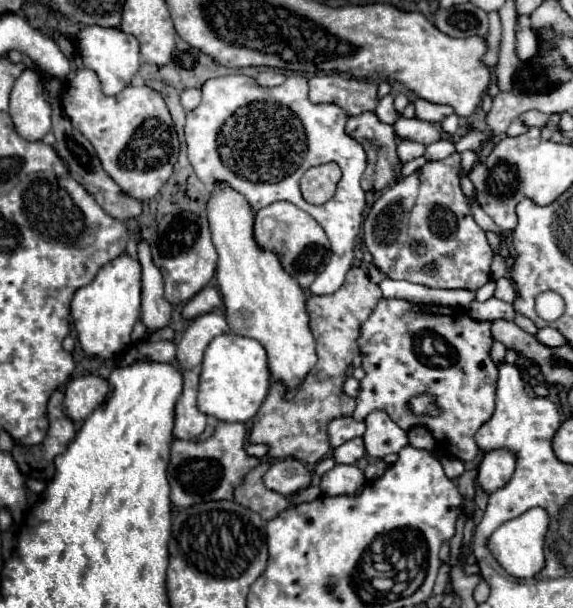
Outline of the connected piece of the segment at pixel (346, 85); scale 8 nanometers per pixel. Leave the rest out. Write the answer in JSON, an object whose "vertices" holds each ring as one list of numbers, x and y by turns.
{"vertices":[[338,73,308,79,314,103,338,103,348,115,360,115,378,107,378,85,374,81,342,77]]}

